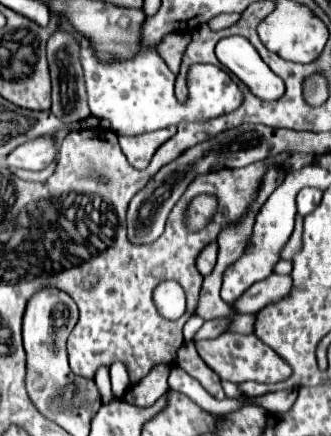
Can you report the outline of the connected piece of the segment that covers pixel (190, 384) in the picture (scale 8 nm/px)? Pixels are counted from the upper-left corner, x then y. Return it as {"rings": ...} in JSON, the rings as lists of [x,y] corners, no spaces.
{"rings":[[[174,365],[171,368],[168,384],[171,389],[175,391],[181,391],[185,395],[189,395],[199,407],[203,407],[205,411],[211,411],[211,413],[227,413],[227,411],[237,411],[241,407],[250,405],[249,401],[239,401],[239,399],[215,399],[213,395],[209,395],[201,383],[197,383],[189,373],[185,373],[181,367]]]}

